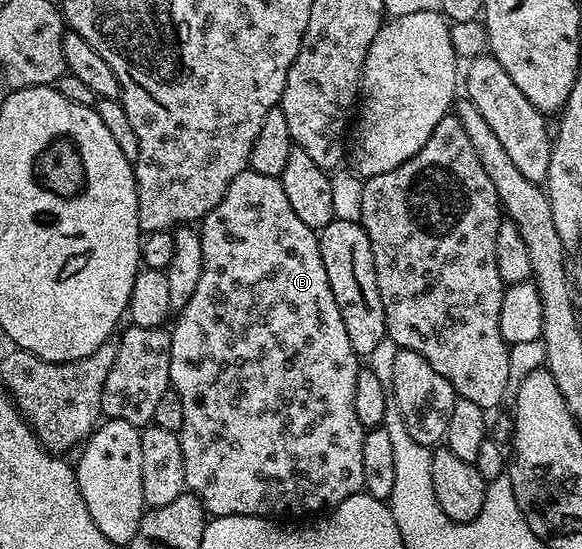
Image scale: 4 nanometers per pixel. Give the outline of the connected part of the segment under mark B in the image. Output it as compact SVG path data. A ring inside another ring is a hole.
M252 171L241 172L224 194L224 198L213 210L201 221L200 231L202 234L202 249L204 250L204 270L200 274L200 282L196 286L196 294L177 313L173 321L174 328L170 332L170 386L184 406L184 422L182 431L178 433L178 441L184 454L184 478L186 488L198 497L202 507L211 517L215 516L264 516L267 518L286 518L282 516L302 516L305 512L310 514L322 514L334 508L344 498L363 491L364 488L364 442L362 441L364 429L360 418L356 418L356 378L360 367L360 357L352 350L352 342L348 342L348 334L344 331L344 318L340 318L340 306L336 306L336 298L332 298L332 290L328 286L328 270L324 270L324 258L320 258L320 246L318 245L318 232L313 228L304 226L304 221L294 213L292 205L288 203L288 194L284 194L284 186L281 179L276 176L265 176Z

